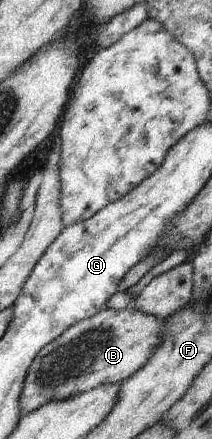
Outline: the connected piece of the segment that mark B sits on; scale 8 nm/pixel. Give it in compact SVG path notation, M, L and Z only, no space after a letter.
M131 304L122 310L106 308L94 318L76 322L32 362L21 398L22 413L34 412L48 402L66 400L104 384L124 382L148 364L167 336L167 320L144 314Z

